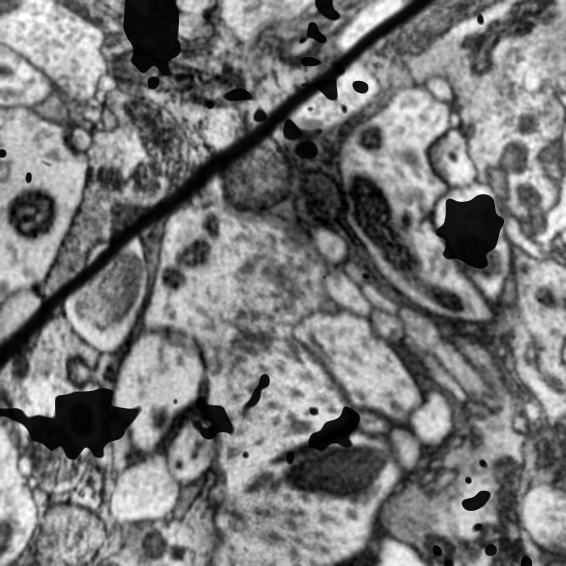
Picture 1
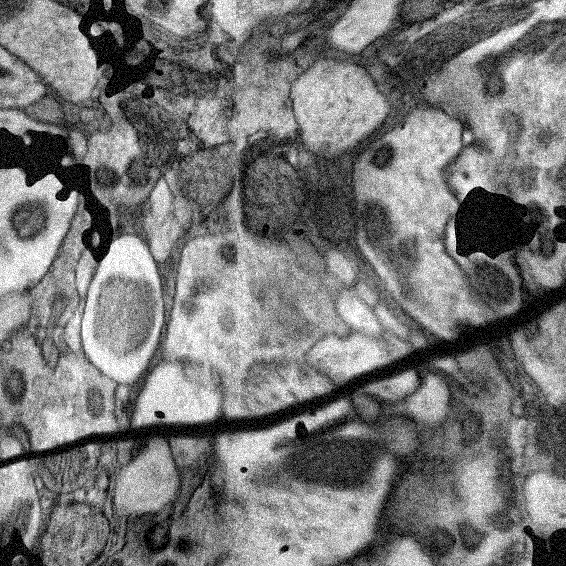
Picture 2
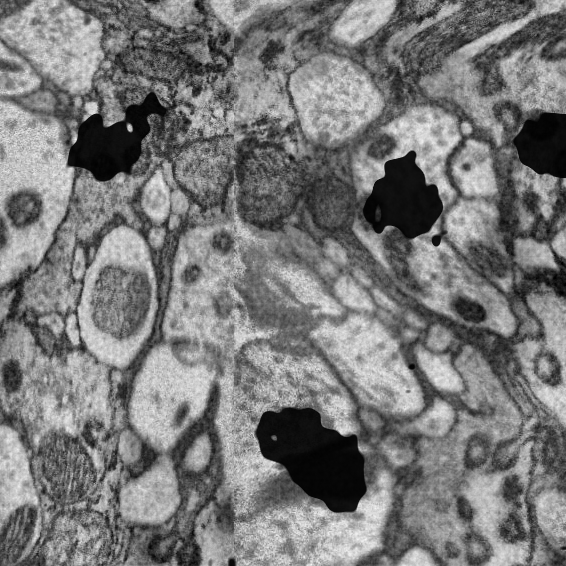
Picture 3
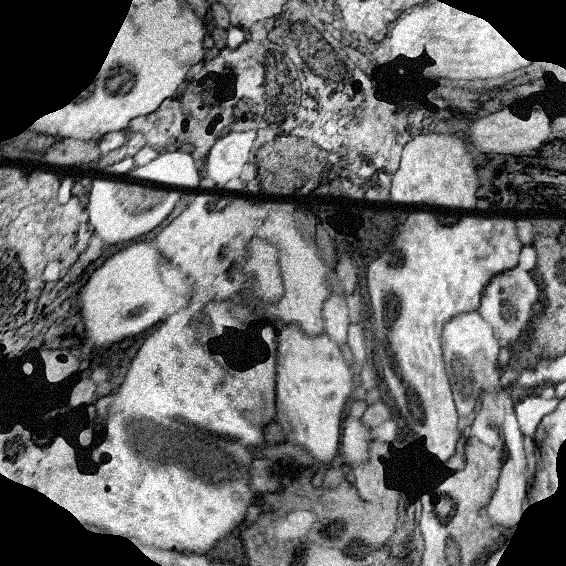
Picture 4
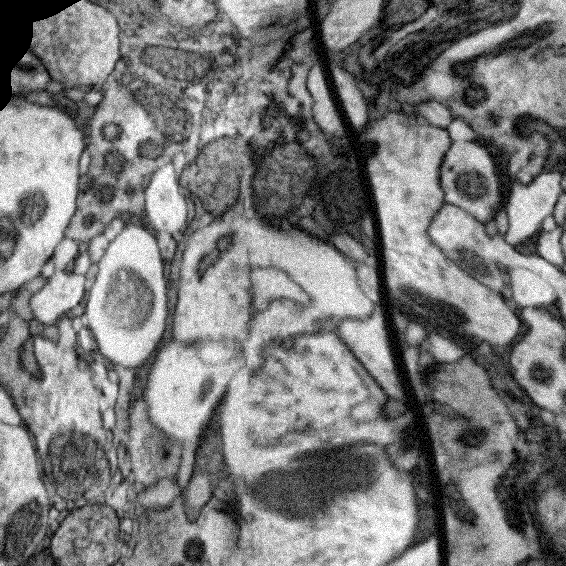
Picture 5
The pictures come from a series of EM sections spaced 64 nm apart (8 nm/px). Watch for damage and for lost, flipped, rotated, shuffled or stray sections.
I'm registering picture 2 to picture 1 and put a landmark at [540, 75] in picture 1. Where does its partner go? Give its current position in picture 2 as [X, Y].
[552, 95]

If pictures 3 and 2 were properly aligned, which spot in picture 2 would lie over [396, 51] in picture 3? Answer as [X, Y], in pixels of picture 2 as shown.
[398, 57]

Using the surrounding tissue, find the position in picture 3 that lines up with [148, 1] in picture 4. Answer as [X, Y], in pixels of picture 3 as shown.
[0, 132]

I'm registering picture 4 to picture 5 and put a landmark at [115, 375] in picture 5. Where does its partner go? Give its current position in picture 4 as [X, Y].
[86, 237]

